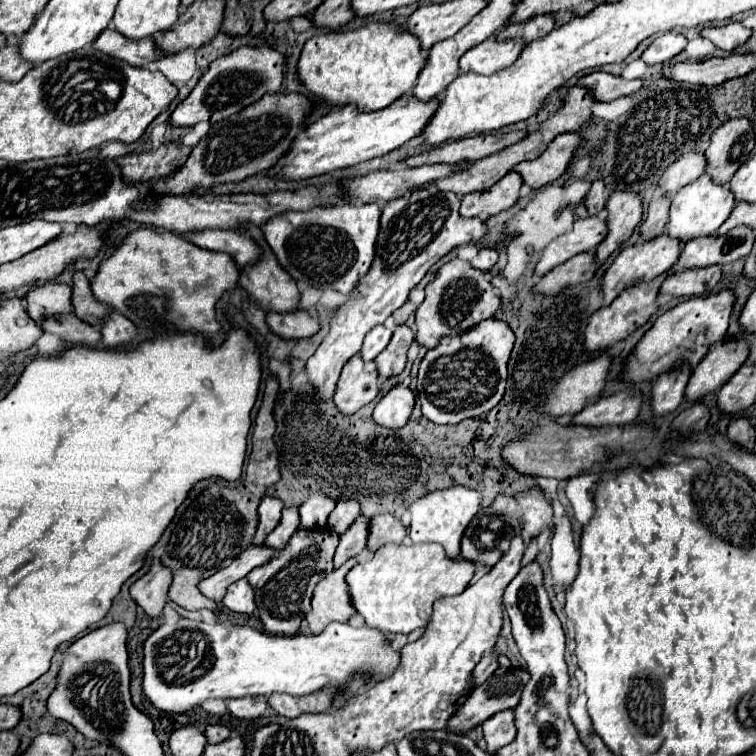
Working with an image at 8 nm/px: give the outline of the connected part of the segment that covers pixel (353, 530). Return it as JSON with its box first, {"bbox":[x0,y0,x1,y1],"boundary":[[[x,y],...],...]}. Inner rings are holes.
{"bbox":[335,516,369,568],"boundary":[[[359,516],[359,520],[355,520],[355,524],[351,524],[351,528],[347,530],[347,536],[341,536],[335,552],[335,568],[343,566],[349,558],[357,558],[365,550],[367,524],[369,524],[369,518]]]}

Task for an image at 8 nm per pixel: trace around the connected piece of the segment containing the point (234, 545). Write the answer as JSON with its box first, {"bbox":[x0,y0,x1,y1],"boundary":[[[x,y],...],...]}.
{"bbox":[161,374,279,610],"boundary":[[[271,374],[265,382],[265,396],[261,410],[257,414],[257,424],[253,430],[253,448],[251,456],[245,468],[245,476],[237,482],[227,480],[201,480],[189,498],[185,500],[185,506],[179,510],[171,524],[171,536],[165,548],[165,554],[161,556],[161,562],[173,570],[173,582],[169,588],[169,598],[177,602],[185,610],[219,610],[219,606],[205,598],[197,584],[203,578],[213,576],[221,568],[229,566],[243,550],[251,546],[251,540],[255,536],[259,514],[257,506],[265,492],[279,482],[279,470],[277,470],[277,448],[273,442],[275,434],[275,420],[273,420],[273,404],[275,396],[279,394],[279,376]]]}

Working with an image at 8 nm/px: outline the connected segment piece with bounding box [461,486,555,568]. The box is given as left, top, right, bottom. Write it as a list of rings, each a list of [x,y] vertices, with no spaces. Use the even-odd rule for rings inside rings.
[[[539,486],[527,488],[527,490],[519,492],[517,496],[501,494],[495,498],[495,502],[491,506],[481,508],[475,514],[475,518],[471,520],[471,524],[467,526],[467,532],[463,534],[463,540],[461,540],[461,556],[469,562],[475,562],[475,564],[479,562],[487,568],[493,568],[499,562],[499,558],[503,556],[505,548],[509,548],[511,538],[515,538],[519,534],[525,540],[525,544],[529,544],[545,528],[551,534],[555,530],[553,504],[547,500],[547,494]]]

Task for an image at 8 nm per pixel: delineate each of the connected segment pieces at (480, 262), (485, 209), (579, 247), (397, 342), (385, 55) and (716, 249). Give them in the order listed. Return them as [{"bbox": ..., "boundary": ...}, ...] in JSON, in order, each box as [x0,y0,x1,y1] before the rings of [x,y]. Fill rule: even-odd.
[{"bbox":[471,248,499,272],"boundary":[[[483,248],[483,250],[479,250],[479,254],[471,260],[471,266],[473,266],[473,268],[479,268],[479,270],[483,270],[483,272],[489,272],[489,270],[497,264],[497,260],[499,260],[497,250]]]},{"bbox":[461,172,523,218],"boundary":[[[507,172],[499,182],[495,182],[489,190],[471,192],[461,198],[461,214],[463,216],[481,216],[489,218],[503,210],[509,210],[513,204],[519,202],[523,178],[519,172]]]},{"bbox":[533,216,607,282],"boundary":[[[589,216],[583,220],[575,220],[573,228],[561,236],[557,236],[551,244],[543,248],[543,254],[535,266],[533,278],[539,282],[551,268],[557,264],[563,264],[565,260],[581,254],[581,252],[593,252],[603,236],[607,234],[605,230],[605,216]]]},{"bbox":[375,324,413,380],"boundary":[[[403,324],[395,330],[389,346],[375,358],[379,378],[385,380],[389,376],[397,376],[405,368],[405,354],[413,342],[413,332]]]},{"bbox":[297,24,425,112],"boundary":[[[369,24],[351,32],[329,32],[305,42],[297,62],[297,78],[317,100],[331,106],[355,104],[359,112],[375,112],[409,92],[425,64],[419,40],[399,34],[395,24]]]},{"bbox":[667,228,755,274],"boundary":[[[733,228],[725,236],[707,236],[703,240],[689,240],[681,246],[679,260],[667,270],[675,274],[689,268],[705,268],[713,264],[727,264],[739,258],[745,258],[755,240],[751,228]]]}]

